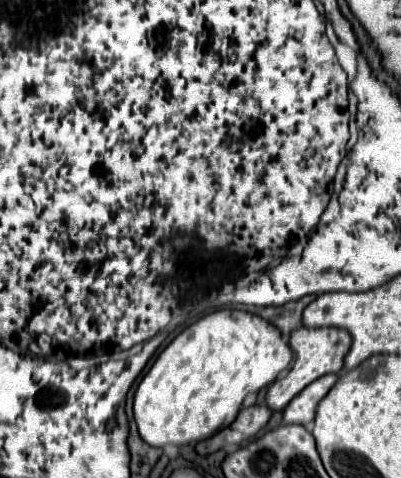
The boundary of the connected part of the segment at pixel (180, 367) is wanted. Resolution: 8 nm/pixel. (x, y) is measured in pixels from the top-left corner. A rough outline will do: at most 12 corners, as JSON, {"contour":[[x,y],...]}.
{"contour":[[241,309],[181,331],[137,387],[151,447],[203,441],[293,359]]}

